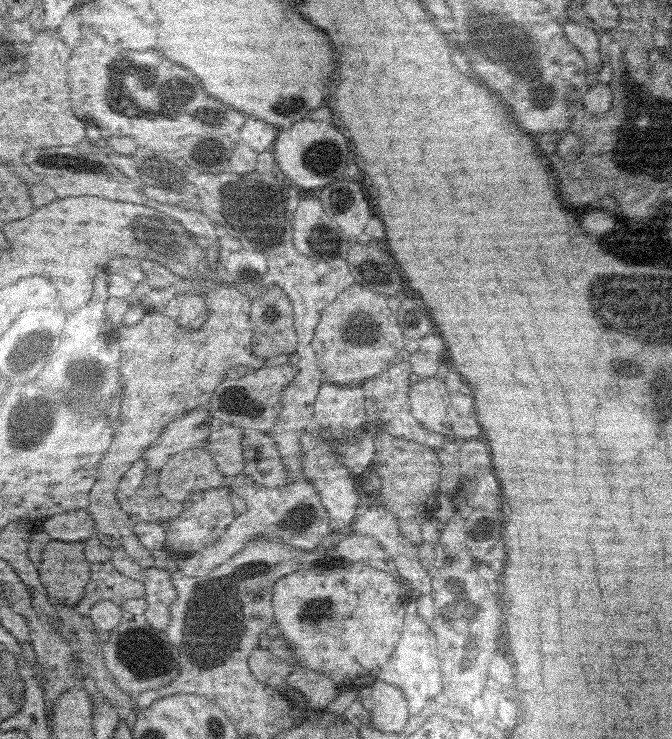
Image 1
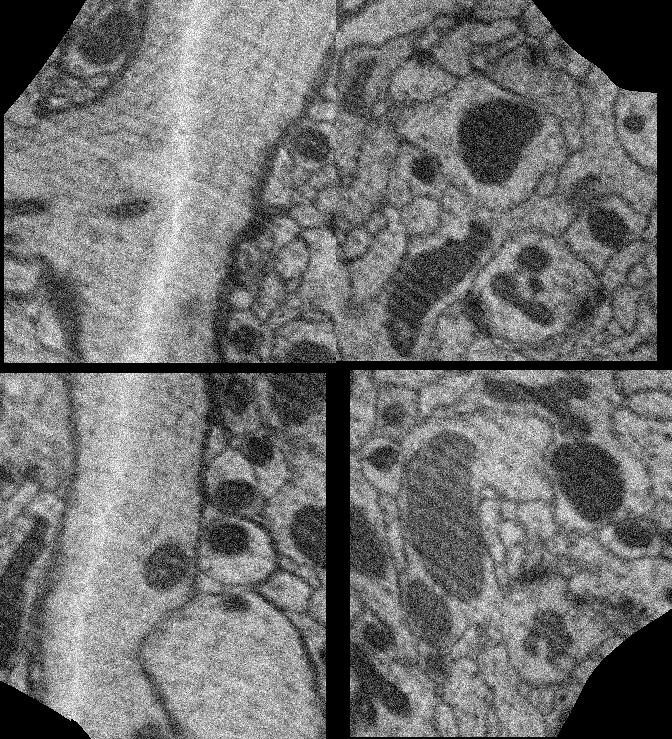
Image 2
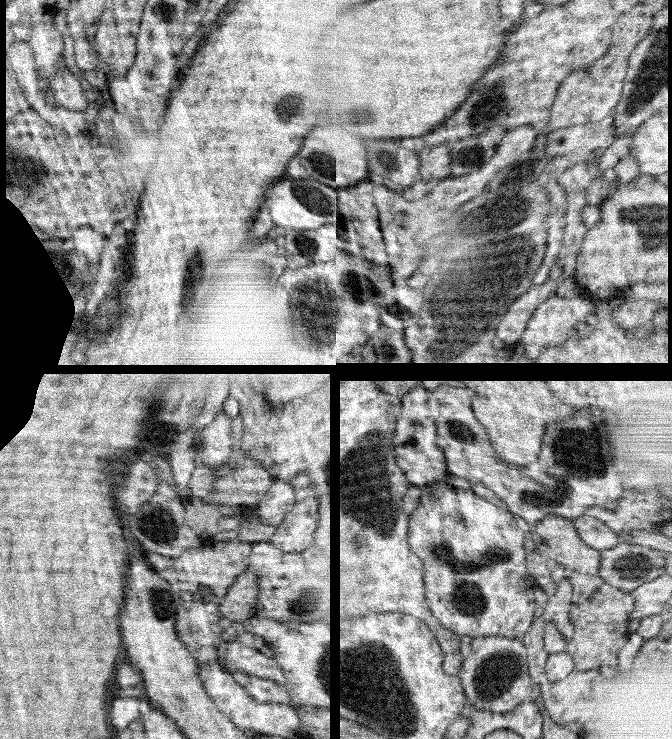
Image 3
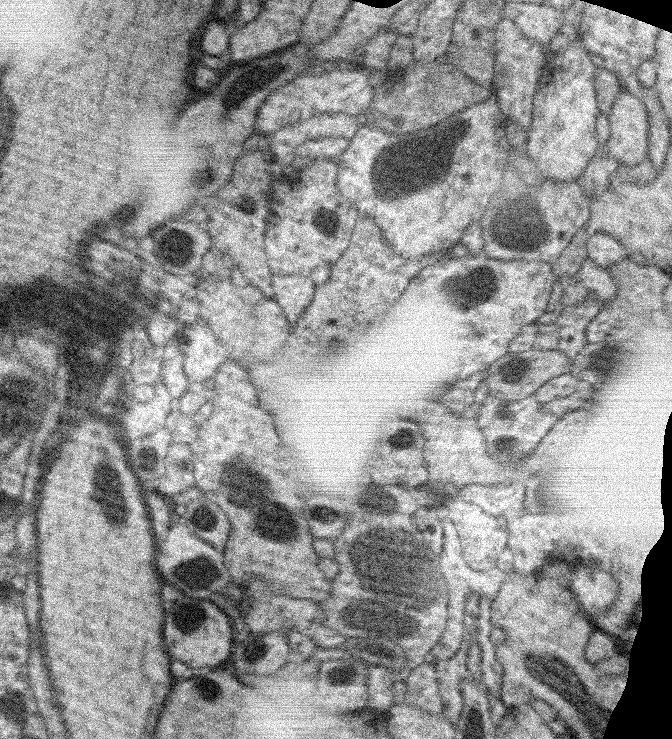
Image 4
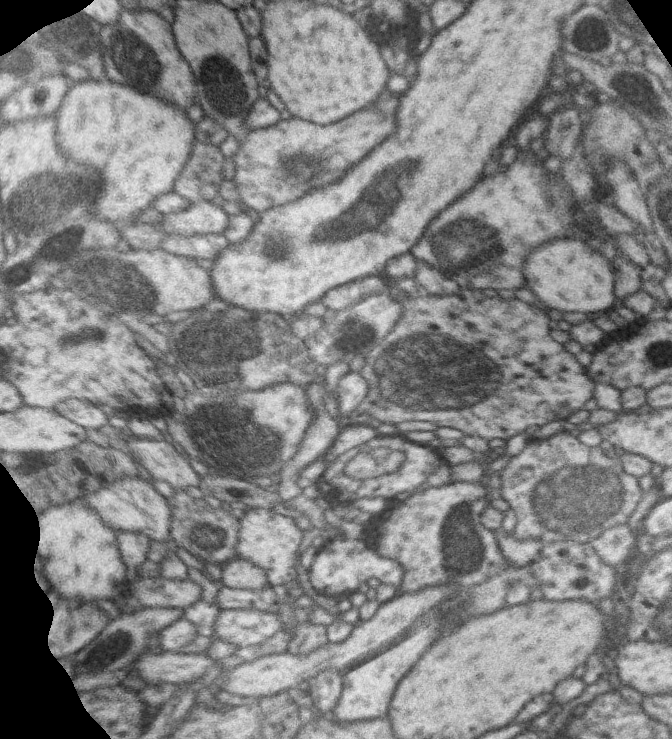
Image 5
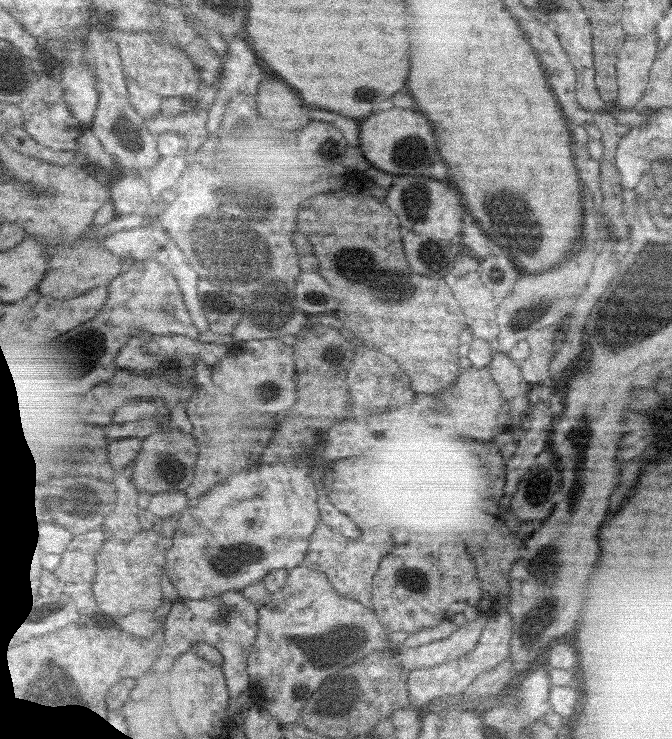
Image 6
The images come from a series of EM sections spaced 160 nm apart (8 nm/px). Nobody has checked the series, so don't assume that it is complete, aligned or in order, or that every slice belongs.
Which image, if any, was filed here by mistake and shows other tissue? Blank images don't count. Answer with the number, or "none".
5

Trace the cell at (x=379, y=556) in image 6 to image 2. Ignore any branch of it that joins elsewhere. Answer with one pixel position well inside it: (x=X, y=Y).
(x=384, y=338)

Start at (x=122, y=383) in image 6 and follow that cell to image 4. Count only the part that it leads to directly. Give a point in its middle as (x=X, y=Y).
(x=390, y=590)

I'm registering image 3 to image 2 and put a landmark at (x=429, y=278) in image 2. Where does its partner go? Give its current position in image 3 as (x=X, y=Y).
(x=374, y=499)

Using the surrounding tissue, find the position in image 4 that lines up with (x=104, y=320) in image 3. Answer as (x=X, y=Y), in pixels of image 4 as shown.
(x=25, y=380)

